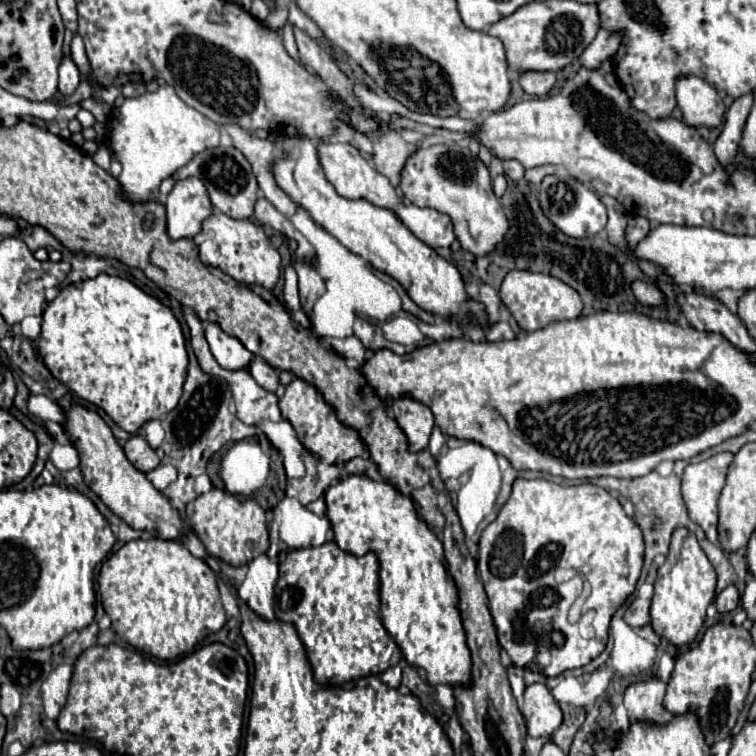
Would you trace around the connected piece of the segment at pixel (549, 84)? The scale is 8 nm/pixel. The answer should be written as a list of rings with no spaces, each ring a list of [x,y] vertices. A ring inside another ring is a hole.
[[[527,72],[519,74],[519,84],[527,94],[533,96],[545,96],[555,86],[555,74],[553,72]]]

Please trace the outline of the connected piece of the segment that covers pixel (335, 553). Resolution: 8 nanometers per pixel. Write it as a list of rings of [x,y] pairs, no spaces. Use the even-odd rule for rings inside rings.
[[[327,542],[327,544],[317,546],[317,548],[299,548],[299,550],[287,552],[287,558],[279,564],[279,580],[275,584],[275,616],[277,616],[277,620],[289,622],[289,624],[295,626],[301,642],[305,644],[307,658],[309,658],[311,668],[313,668],[313,676],[319,684],[327,684],[327,682],[343,684],[343,682],[363,678],[363,676],[371,676],[371,674],[377,676],[377,674],[385,672],[387,668],[395,666],[403,656],[399,646],[395,644],[395,640],[387,634],[387,630],[381,624],[381,614],[379,614],[379,562],[377,562],[377,556],[373,552],[367,552],[365,556],[353,556],[353,554],[347,554],[347,552],[339,550],[339,546],[335,542]]]

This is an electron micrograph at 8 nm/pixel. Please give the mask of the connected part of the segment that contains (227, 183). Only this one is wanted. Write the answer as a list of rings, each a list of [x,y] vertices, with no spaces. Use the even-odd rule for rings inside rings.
[[[219,146],[215,150],[205,150],[203,154],[197,154],[195,158],[191,158],[191,162],[187,162],[187,166],[179,168],[173,174],[175,180],[183,180],[187,176],[195,176],[207,186],[211,204],[217,210],[221,210],[223,214],[227,214],[231,218],[249,218],[253,214],[259,186],[257,186],[257,178],[253,174],[253,170],[251,170],[251,164],[239,150],[223,148],[223,146]]]

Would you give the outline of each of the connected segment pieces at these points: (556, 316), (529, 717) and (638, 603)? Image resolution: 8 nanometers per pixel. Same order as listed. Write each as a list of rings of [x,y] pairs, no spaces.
[[[511,270],[501,282],[499,288],[499,298],[511,312],[511,316],[517,320],[519,328],[525,332],[539,330],[551,322],[561,322],[561,320],[573,320],[581,314],[583,302],[579,294],[561,282],[559,278],[553,278],[551,274],[541,274],[541,272],[529,272],[529,270]]]
[[[529,684],[525,690],[523,716],[533,738],[551,738],[561,726],[561,708],[545,684]]]
[[[635,598],[635,600],[631,602],[631,606],[625,610],[623,620],[625,620],[629,626],[633,626],[633,628],[639,628],[639,626],[649,624],[649,622],[651,622],[651,618],[649,618],[649,604],[651,604],[651,600]]]

